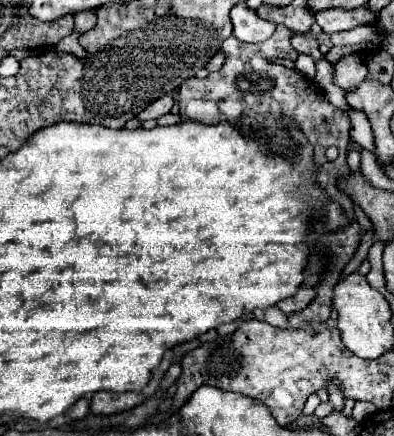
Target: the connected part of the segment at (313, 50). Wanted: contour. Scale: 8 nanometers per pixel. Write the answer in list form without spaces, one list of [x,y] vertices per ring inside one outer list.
[[[293,35],[291,37],[291,47],[297,53],[305,53],[305,55],[313,57],[313,61],[319,61],[323,57],[321,51],[319,51],[319,45],[315,41],[315,37],[311,37],[311,35]]]

